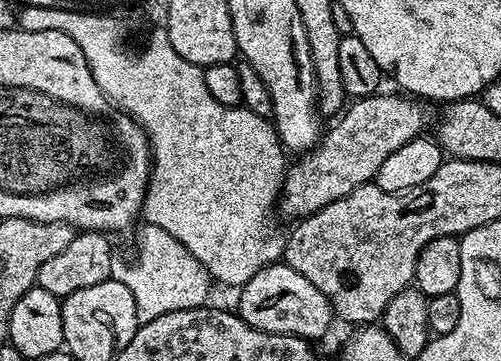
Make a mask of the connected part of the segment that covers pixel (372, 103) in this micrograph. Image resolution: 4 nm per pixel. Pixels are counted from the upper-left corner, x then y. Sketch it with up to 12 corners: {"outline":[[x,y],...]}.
{"outline":[[412,95],[358,97],[288,166],[292,219],[370,184],[422,136]]}

